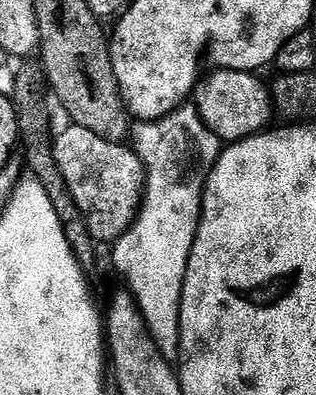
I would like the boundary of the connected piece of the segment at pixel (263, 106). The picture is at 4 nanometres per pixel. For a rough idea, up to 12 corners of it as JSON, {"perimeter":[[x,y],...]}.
{"perimeter":[[220,70],[198,92],[200,119],[222,142],[271,125],[269,85]]}

